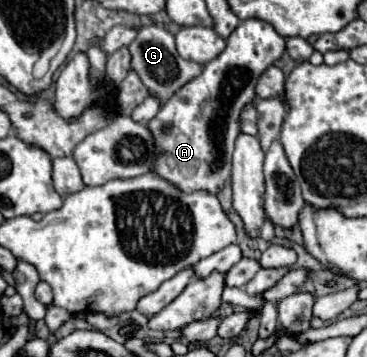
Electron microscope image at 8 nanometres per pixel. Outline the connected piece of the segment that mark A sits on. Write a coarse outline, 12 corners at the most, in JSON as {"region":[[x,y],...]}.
{"region":[[267,21],[225,51],[147,127],[155,173],[185,193],[231,175],[239,111],[285,53]]}

